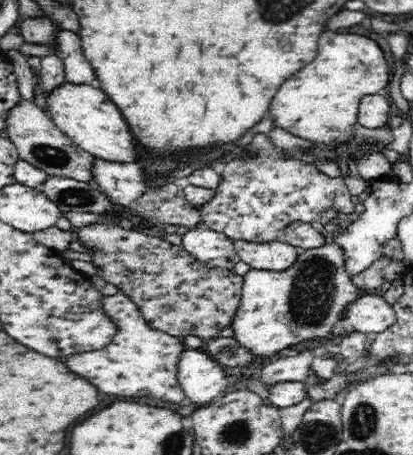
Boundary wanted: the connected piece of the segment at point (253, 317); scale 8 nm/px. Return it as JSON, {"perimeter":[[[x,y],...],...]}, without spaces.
{"perimeter":[[[338,244],[325,245],[319,249],[299,249],[297,261],[289,269],[282,272],[268,272],[267,270],[250,269],[244,276],[242,297],[239,307],[233,315],[233,338],[239,345],[248,349],[254,356],[254,363],[247,368],[263,367],[279,361],[279,353],[283,349],[293,348],[296,353],[314,351],[318,353],[333,349],[336,340],[332,333],[338,321],[344,319],[347,306],[359,297],[358,288],[352,283],[349,273],[345,270],[345,250]]]}

